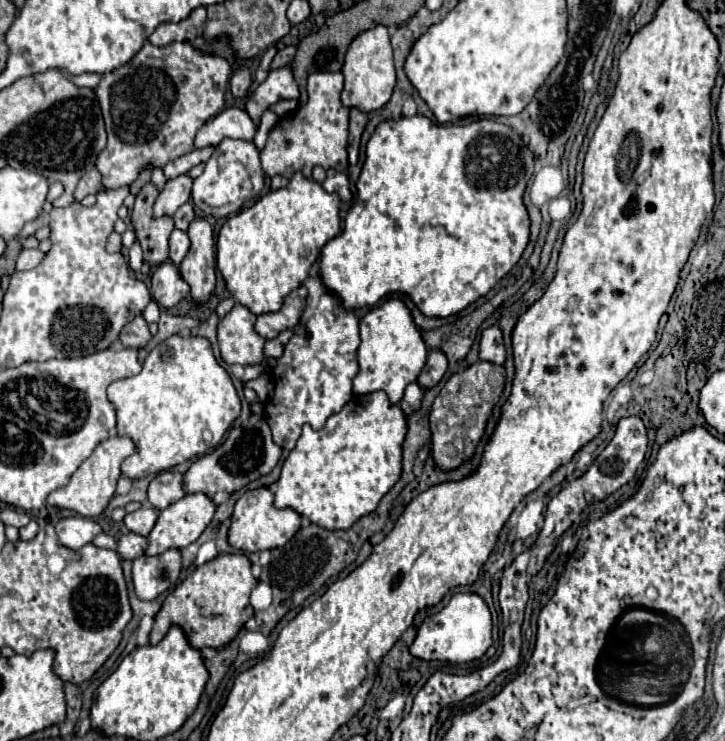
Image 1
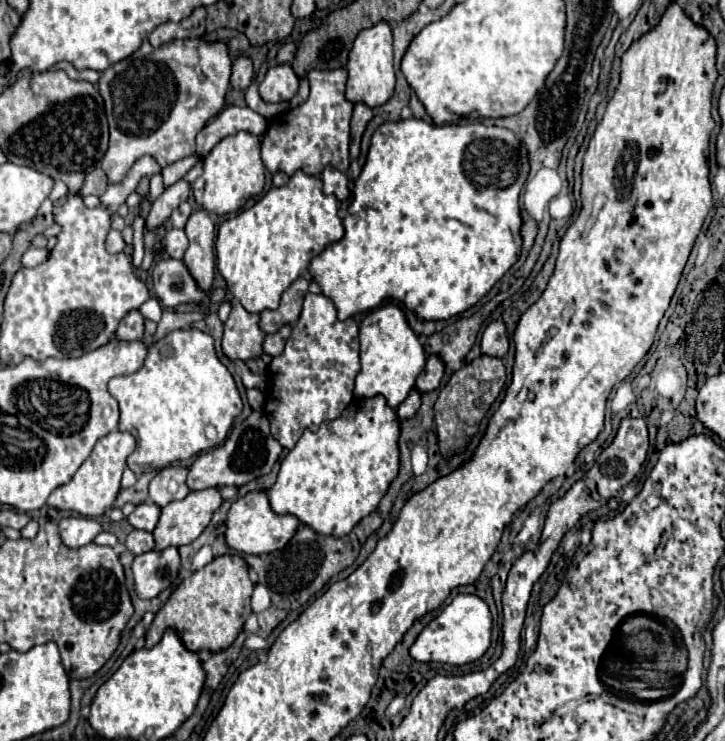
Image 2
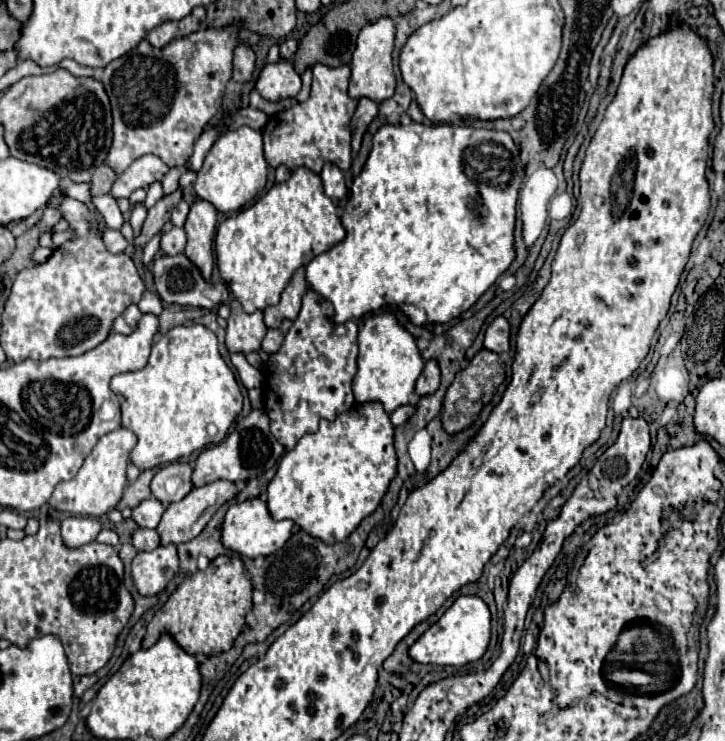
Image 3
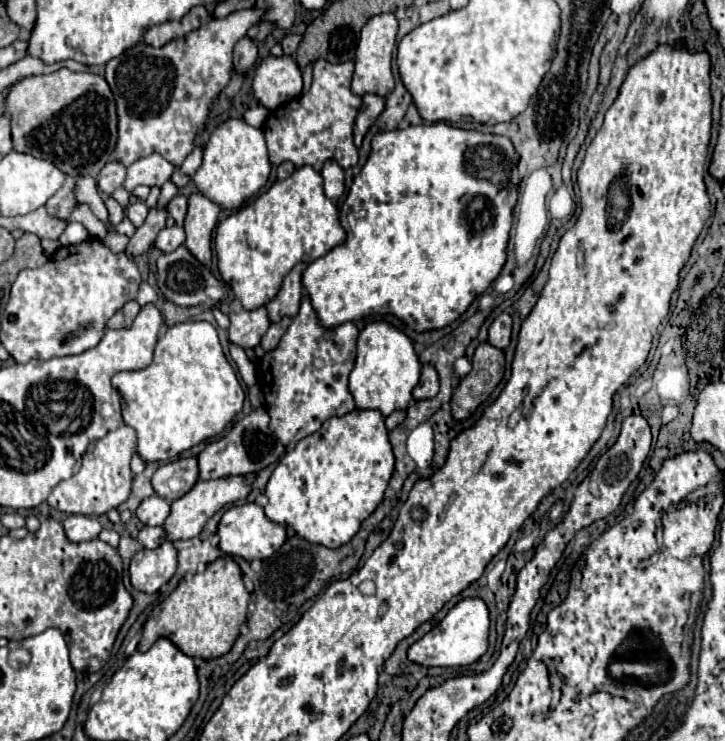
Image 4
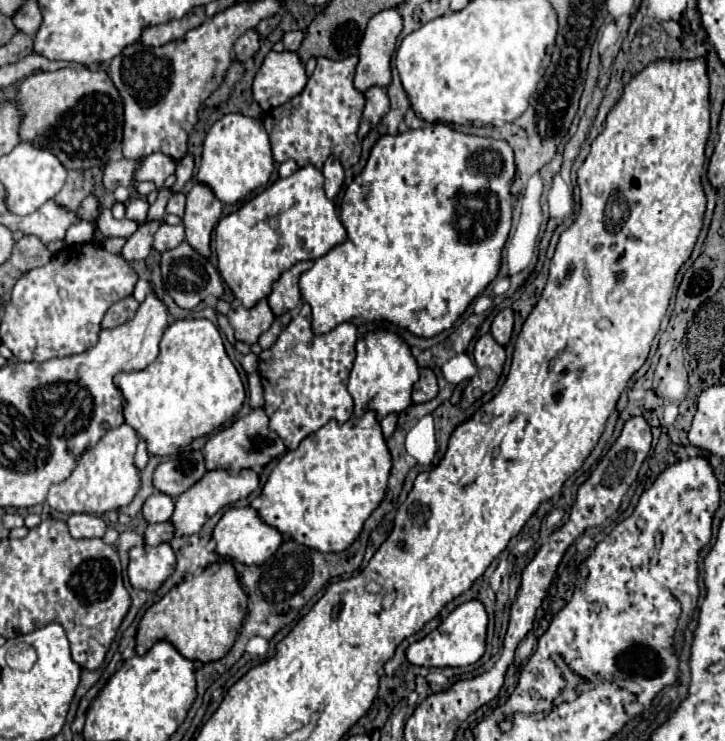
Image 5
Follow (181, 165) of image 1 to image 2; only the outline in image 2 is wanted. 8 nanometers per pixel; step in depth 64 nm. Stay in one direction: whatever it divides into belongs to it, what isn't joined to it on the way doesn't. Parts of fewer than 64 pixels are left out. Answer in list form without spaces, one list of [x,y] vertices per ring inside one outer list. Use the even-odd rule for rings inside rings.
[[[192,154],[192,156],[186,156],[184,160],[178,160],[176,164],[170,164],[170,166],[166,166],[164,170],[162,170],[162,176],[164,176],[164,184],[166,186],[170,186],[170,184],[174,184],[176,180],[180,180],[180,178],[184,178],[184,174],[198,162],[200,158],[196,156],[196,154]]]

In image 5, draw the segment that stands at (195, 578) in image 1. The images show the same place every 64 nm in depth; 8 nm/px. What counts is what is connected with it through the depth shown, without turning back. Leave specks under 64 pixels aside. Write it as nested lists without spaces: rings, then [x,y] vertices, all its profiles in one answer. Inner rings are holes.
[[[228,560],[214,562],[202,574],[184,578],[160,602],[146,610],[136,634],[136,654],[144,654],[154,642],[166,640],[174,644],[184,658],[200,662],[220,660],[228,654],[242,628],[246,602],[248,596],[240,586],[234,566]]]

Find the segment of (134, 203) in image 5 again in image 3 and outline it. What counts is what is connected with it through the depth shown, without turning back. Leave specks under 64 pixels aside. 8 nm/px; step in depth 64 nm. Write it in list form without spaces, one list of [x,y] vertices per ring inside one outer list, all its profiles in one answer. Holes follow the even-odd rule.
[[[140,204],[140,206],[136,206],[136,208],[132,210],[132,214],[130,214],[130,224],[132,224],[132,228],[134,228],[134,236],[140,234],[140,228],[142,228],[142,224],[144,224],[144,218],[146,218],[146,208]]]

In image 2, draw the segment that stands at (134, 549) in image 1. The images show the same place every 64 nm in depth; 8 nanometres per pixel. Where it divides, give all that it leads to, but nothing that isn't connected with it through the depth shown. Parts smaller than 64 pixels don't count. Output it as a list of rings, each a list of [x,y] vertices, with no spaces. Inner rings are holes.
[[[132,530],[128,536],[126,536],[126,542],[124,542],[126,550],[132,552],[134,556],[138,554],[144,554],[144,552],[150,552],[152,546],[154,546],[154,538],[150,532],[144,532],[144,530]]]

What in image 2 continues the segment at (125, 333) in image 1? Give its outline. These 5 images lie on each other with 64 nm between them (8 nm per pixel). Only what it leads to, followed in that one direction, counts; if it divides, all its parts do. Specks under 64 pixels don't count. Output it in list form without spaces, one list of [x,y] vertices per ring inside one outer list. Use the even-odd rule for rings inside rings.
[[[132,310],[118,326],[118,340],[142,340],[144,336],[144,318],[138,310]]]

